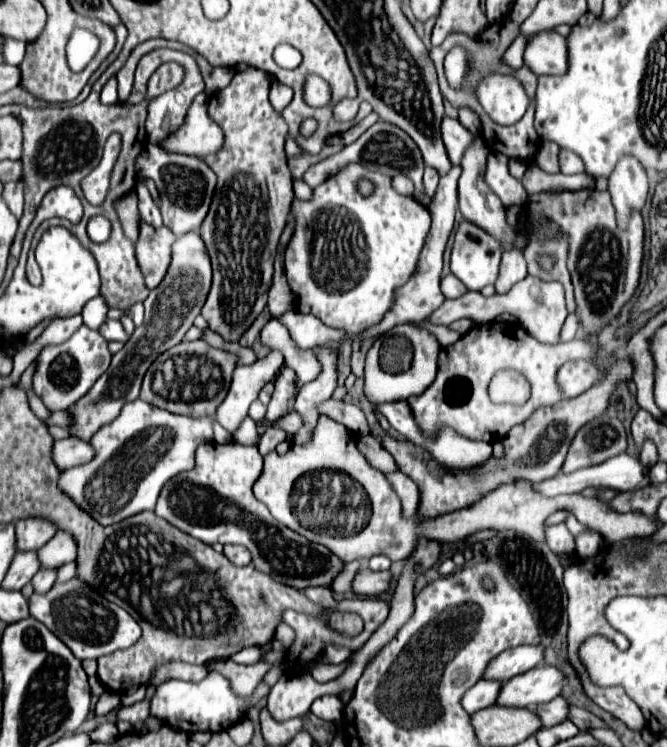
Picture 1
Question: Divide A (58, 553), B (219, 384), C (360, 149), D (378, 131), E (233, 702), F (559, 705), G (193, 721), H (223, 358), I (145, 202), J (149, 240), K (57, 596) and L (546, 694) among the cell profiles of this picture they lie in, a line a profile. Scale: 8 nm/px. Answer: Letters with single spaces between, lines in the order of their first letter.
A
B H
C D
E G
F
I
J
K
L

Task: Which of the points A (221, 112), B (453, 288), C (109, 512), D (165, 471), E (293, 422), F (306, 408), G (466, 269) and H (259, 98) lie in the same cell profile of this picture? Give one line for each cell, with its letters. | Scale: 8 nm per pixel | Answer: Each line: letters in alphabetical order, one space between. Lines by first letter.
A H
B
C D
E
F
G

